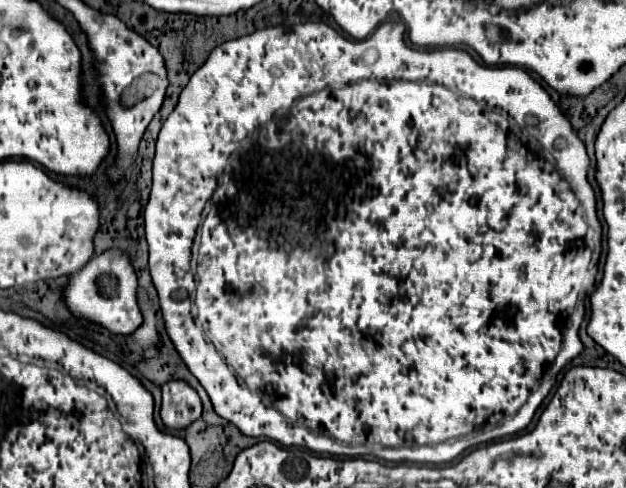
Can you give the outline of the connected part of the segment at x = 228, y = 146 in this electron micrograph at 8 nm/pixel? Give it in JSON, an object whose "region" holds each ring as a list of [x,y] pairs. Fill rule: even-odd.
{"region":[[[315,21],[315,23],[305,23],[305,25],[293,25],[293,27],[287,27],[287,25],[277,25],[277,27],[269,27],[269,29],[261,29],[261,31],[255,31],[255,33],[251,33],[251,35],[245,35],[245,37],[239,37],[239,39],[233,39],[233,41],[225,41],[225,43],[223,43],[223,45],[219,45],[219,47],[215,47],[215,49],[213,49],[213,51],[211,51],[211,55],[209,55],[209,57],[207,57],[207,61],[205,61],[205,63],[203,63],[203,65],[201,65],[201,67],[199,67],[199,69],[197,69],[197,71],[195,71],[195,73],[193,73],[193,75],[191,75],[191,79],[189,79],[189,83],[187,83],[187,87],[185,87],[185,89],[183,89],[183,91],[181,91],[181,95],[179,95],[179,103],[177,103],[177,107],[175,107],[175,109],[173,109],[173,113],[171,113],[171,115],[169,115],[169,117],[167,117],[167,121],[165,121],[165,123],[163,123],[163,127],[161,127],[161,131],[159,131],[159,139],[157,139],[157,153],[155,153],[155,159],[153,159],[153,187],[151,187],[151,197],[149,197],[149,203],[147,203],[147,207],[145,207],[145,233],[147,233],[147,243],[149,243],[149,273],[151,273],[151,279],[153,279],[153,285],[155,285],[155,289],[157,289],[157,293],[159,293],[159,305],[161,305],[161,313],[163,313],[163,321],[165,321],[165,331],[167,331],[167,335],[169,335],[169,339],[171,339],[171,341],[173,341],[173,345],[175,345],[175,349],[177,349],[177,353],[179,353],[179,355],[181,355],[181,359],[183,359],[183,361],[185,361],[185,365],[187,365],[187,367],[189,367],[189,371],[191,371],[191,373],[193,373],[193,375],[195,375],[195,377],[197,377],[197,379],[199,379],[199,383],[201,383],[201,385],[203,385],[203,389],[205,389],[205,391],[207,391],[207,395],[209,395],[209,399],[211,399],[211,403],[213,403],[213,409],[215,409],[215,413],[217,413],[217,415],[219,415],[219,417],[223,417],[223,419],[227,419],[227,421],[229,421],[229,423],[233,423],[233,425],[235,425],[235,427],[237,427],[237,429],[239,429],[239,431],[241,431],[241,433],[243,433],[243,435],[247,435],[247,437],[267,437],[267,439],[273,439],[273,441],[277,441],[277,443],[281,443],[281,445],[285,445],[285,447],[291,447],[291,445],[297,445],[297,447],[305,447],[305,449],[311,449],[311,451],[315,451],[315,453],[329,453],[329,455],[375,455],[375,457],[379,457],[379,459],[387,459],[387,461],[397,461],[397,463],[399,463],[399,461],[409,461],[409,463],[449,463],[449,461],[453,461],[453,459],[455,459],[455,457],[457,457],[457,455],[461,455],[461,453],[463,453],[463,451],[466,451],[466,450],[467,450],[467,449],[469,449],[469,448],[470,448],[470,447],[472,447],[472,446],[473,446],[473,445],[477,445],[477,443],[485,443],[485,441],[493,441],[493,439],[499,439],[499,437],[505,437],[505,435],[513,435],[513,433],[517,433],[517,431],[523,431],[523,429],[525,429],[525,427],[527,427],[527,425],[529,425],[529,423],[531,423],[531,419],[533,419],[533,415],[535,415],[535,411],[537,411],[537,407],[539,407],[539,405],[541,405],[541,403],[543,403],[543,399],[545,399],[545,397],[547,397],[547,393],[549,393],[549,391],[551,391],[551,387],[553,387],[553,385],[555,385],[555,381],[557,381],[557,375],[559,375],[559,373],[561,373],[561,371],[563,371],[563,369],[565,369],[565,367],[567,367],[567,363],[569,363],[569,361],[571,361],[571,359],[575,359],[575,355],[579,355],[579,353],[581,353],[581,351],[583,351],[583,343],[581,343],[581,339],[579,339],[579,325],[581,325],[581,321],[583,321],[583,319],[581,319],[581,313],[577,313],[577,309],[575,309],[575,305],[577,305],[577,297],[579,297],[579,291],[581,291],[581,287],[583,287],[583,279],[585,279],[585,273],[587,273],[587,269],[591,269],[591,267],[593,267],[593,265],[591,265],[591,261],[593,261],[593,249],[591,249],[591,247],[593,247],[593,235],[589,235],[589,221],[583,221],[583,215],[581,215],[581,205],[583,205],[583,213],[585,213],[585,217],[597,217],[597,219],[598,219],[598,216],[597,216],[597,213],[595,213],[595,215],[593,215],[593,211],[597,211],[597,210],[596,210],[596,201],[597,201],[597,199],[595,199],[595,191],[593,191],[593,187],[591,187],[591,183],[589,183],[589,179],[587,179],[587,171],[589,171],[589,165],[591,165],[591,161],[589,161],[589,155],[587,155],[587,151],[585,151],[585,145],[583,145],[583,141],[581,141],[581,139],[579,139],[579,137],[577,137],[577,133],[575,133],[575,131],[573,131],[573,127],[571,127],[571,123],[569,123],[569,119],[567,119],[567,117],[565,117],[565,115],[563,115],[563,111],[561,111],[561,109],[559,109],[559,105],[557,105],[557,103],[555,103],[555,101],[553,101],[553,99],[551,99],[551,95],[549,95],[549,93],[547,93],[547,91],[545,91],[545,89],[543,89],[543,87],[541,87],[541,83],[539,83],[539,81],[535,81],[535,79],[533,79],[533,77],[531,77],[531,75],[529,75],[529,73],[528,73],[528,72],[527,72],[527,71],[526,71],[526,72],[525,72],[525,71],[523,71],[523,68],[521,68],[521,67],[518,67],[518,66],[517,66],[517,67],[516,67],[516,66],[512,66],[512,65],[509,65],[509,66],[508,66],[508,65],[506,65],[506,66],[502,66],[502,67],[501,67],[501,66],[494,66],[494,67],[492,67],[492,66],[489,66],[489,65],[481,65],[481,63],[477,63],[477,61],[475,61],[475,59],[473,59],[473,57],[471,57],[471,55],[469,55],[469,53],[467,53],[467,51],[465,51],[465,49],[431,49],[431,51],[427,51],[427,49],[413,49],[413,47],[409,47],[409,45],[407,45],[407,43],[405,43],[405,25],[403,25],[403,23],[401,23],[401,21],[385,21],[385,23],[381,23],[381,25],[379,25],[379,27],[377,27],[377,29],[375,29],[375,31],[373,31],[373,33],[371,33],[371,35],[369,35],[369,37],[365,37],[365,39],[361,39],[361,41],[359,41],[359,39],[349,39],[349,37],[345,37],[345,35],[341,35],[341,33],[337,33],[337,31],[335,31],[335,29],[333,29],[333,27],[329,27],[329,25],[327,25],[327,23],[323,23],[323,21]],[[277,109],[285,109],[285,119],[283,119],[283,121],[279,121],[279,123],[277,123],[277,125],[265,125],[265,123],[269,123],[269,121],[271,121],[271,119],[273,119],[273,115],[275,115],[275,111],[277,111]],[[529,117],[533,117],[533,119],[535,119],[535,123],[529,123]],[[517,125],[519,125],[519,127],[521,127],[521,129],[525,129],[525,131],[527,131],[527,133],[529,133],[529,135],[533,135],[533,137],[535,137],[535,139],[537,139],[537,141],[541,141],[541,145],[543,145],[543,149],[547,149],[547,151],[549,151],[549,153],[551,153],[551,155],[553,155],[553,157],[555,157],[555,159],[557,159],[557,165],[553,165],[553,157],[549,157],[549,159],[547,159],[547,157],[545,157],[545,155],[539,155],[539,153],[535,153],[535,151],[533,151],[533,149],[529,149],[529,147],[527,147],[527,143],[525,143],[525,139],[523,139],[523,133],[521,133],[521,129],[517,129]],[[267,167],[269,167],[269,169],[271,169],[271,171],[273,171],[273,175],[275,175],[275,177],[279,177],[279,179],[285,179],[285,183],[283,183],[283,191],[279,191],[279,199],[281,199],[281,201],[273,201],[273,197],[277,197],[277,193],[275,193],[275,195],[273,195],[273,193],[269,193],[269,195],[267,195],[267,193],[263,193],[263,195],[259,195],[259,193],[255,193],[255,183],[257,183],[257,181],[261,181],[261,177],[263,177],[263,169],[267,169]],[[205,203],[211,203],[211,211],[209,211],[209,213],[207,213],[207,217],[205,217],[205,219],[204,219],[204,221],[203,221],[203,223],[202,223],[202,225],[201,225],[201,213],[203,213],[203,207],[205,207]],[[273,205],[281,205],[281,213],[279,213],[279,211],[275,211],[275,213],[273,213]],[[199,225],[201,225],[201,228],[200,228],[200,231],[201,231],[201,249],[199,249],[199,269],[197,269],[197,277],[199,277],[199,281],[197,281],[197,283],[195,283],[195,275],[191,275],[191,273],[189,273],[189,261],[191,261],[191,245],[193,245],[193,237],[195,237],[195,231],[197,231],[197,227],[199,227]]]}

